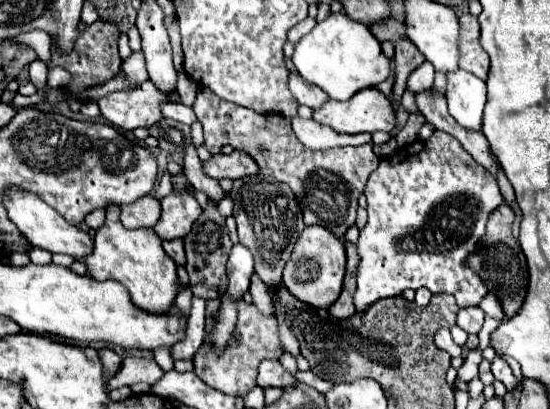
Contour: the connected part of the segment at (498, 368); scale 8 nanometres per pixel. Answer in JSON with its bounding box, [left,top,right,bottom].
[492,356,516,392]

